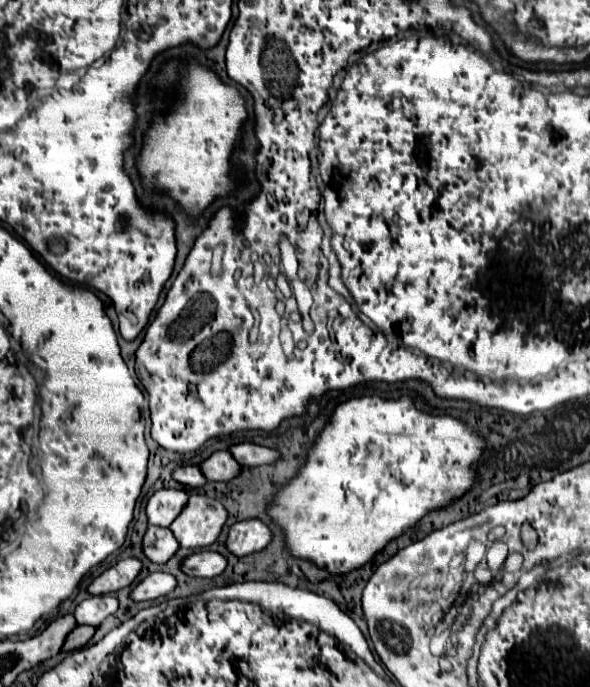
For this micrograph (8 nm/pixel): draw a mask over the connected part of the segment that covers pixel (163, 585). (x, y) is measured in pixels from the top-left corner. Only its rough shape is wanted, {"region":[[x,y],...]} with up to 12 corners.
{"region":[[165,572],[143,578],[129,598],[133,602],[167,596],[175,578]]}

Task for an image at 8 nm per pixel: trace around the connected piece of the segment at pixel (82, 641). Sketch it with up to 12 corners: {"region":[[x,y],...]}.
{"region":[[75,626],[65,638],[63,652],[83,648],[93,626]]}

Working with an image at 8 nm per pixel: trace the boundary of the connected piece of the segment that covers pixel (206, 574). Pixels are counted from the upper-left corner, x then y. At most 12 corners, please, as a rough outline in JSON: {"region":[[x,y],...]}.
{"region":[[199,550],[181,562],[195,578],[219,576],[227,560],[219,552]]}

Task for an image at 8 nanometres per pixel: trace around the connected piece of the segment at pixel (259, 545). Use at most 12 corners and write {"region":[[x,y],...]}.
{"region":[[261,520],[235,522],[225,546],[235,556],[263,550],[271,530]]}

